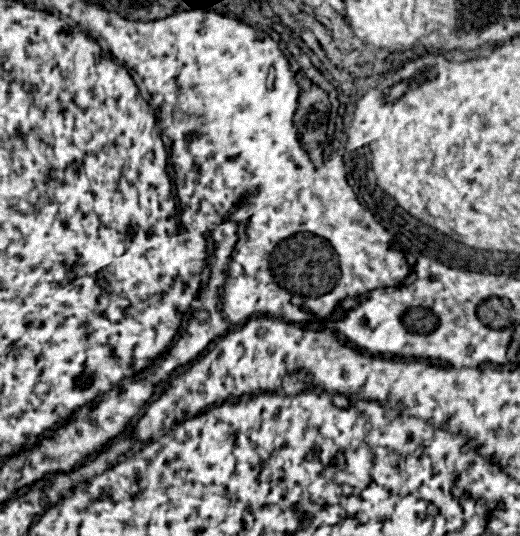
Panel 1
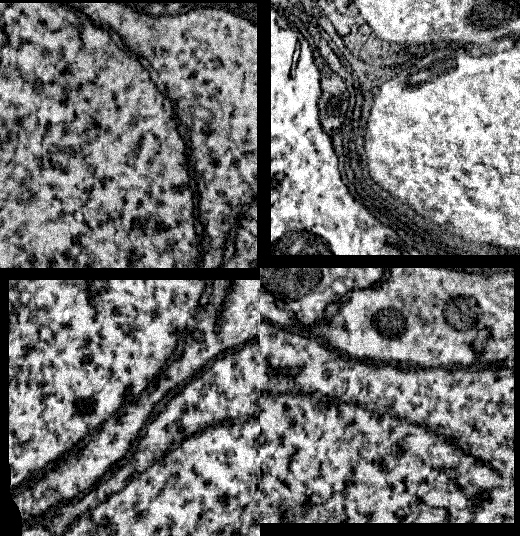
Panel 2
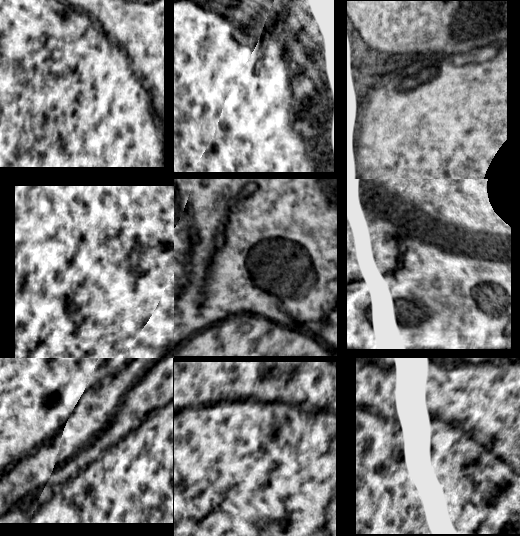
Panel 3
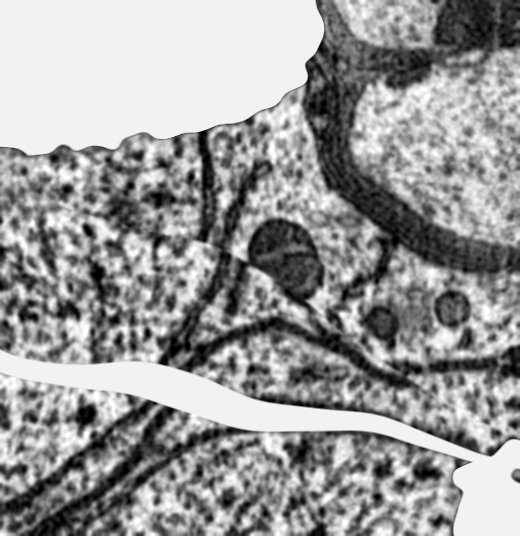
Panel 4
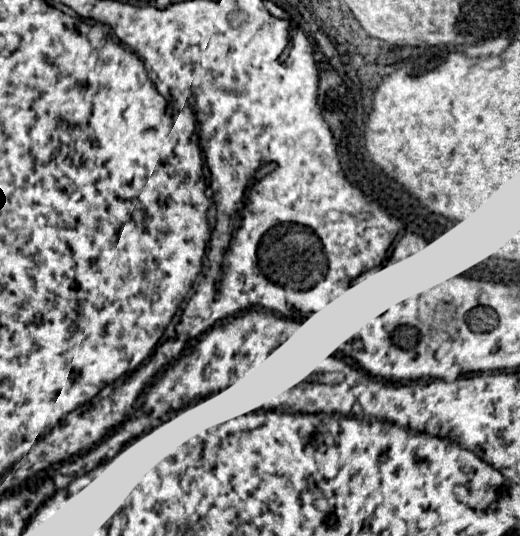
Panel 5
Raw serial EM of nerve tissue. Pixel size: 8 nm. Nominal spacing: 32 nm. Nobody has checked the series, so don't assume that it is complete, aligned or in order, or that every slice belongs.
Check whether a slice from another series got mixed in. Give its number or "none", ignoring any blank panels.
none

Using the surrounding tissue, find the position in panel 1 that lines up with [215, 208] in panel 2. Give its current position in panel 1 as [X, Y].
[199, 213]

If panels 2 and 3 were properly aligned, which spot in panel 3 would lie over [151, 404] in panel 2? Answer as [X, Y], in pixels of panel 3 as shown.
[129, 374]

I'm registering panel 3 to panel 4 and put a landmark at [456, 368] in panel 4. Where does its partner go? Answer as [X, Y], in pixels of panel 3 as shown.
[513, 363]

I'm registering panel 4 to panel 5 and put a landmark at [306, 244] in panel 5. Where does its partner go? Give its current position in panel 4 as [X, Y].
[298, 246]

